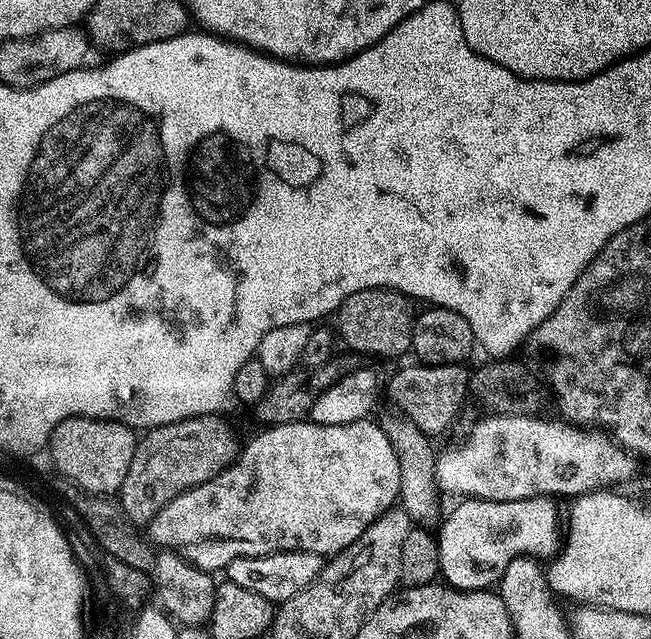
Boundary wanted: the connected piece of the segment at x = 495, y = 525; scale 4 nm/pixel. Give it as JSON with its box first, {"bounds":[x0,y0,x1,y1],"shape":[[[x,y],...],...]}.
{"bounds":[438,496,562,592],"shape":[[[535,496],[514,502],[497,500],[474,500],[464,498],[448,517],[443,517],[444,525],[438,531],[440,545],[439,575],[449,588],[458,588],[461,592],[488,590],[499,581],[515,556],[533,558],[551,558],[556,555],[562,544],[562,512],[556,509],[557,501],[551,496]]]}

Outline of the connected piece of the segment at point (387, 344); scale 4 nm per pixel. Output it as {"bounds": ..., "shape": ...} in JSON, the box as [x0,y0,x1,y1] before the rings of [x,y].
{"bounds":[334,288,413,356],"shape":[[[371,288],[350,294],[334,313],[336,328],[348,348],[368,356],[400,356],[412,347],[413,301],[388,288]]]}

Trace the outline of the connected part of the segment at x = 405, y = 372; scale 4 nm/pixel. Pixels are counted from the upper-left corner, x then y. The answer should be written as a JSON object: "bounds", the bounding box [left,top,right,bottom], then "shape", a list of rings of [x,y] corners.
{"bounds":[388,362,470,438],"shape":[[[412,362],[409,368],[400,368],[388,380],[388,396],[399,415],[410,418],[418,430],[422,430],[430,438],[436,438],[439,432],[444,432],[456,420],[460,407],[470,396],[470,372],[464,364],[421,364]]]}

